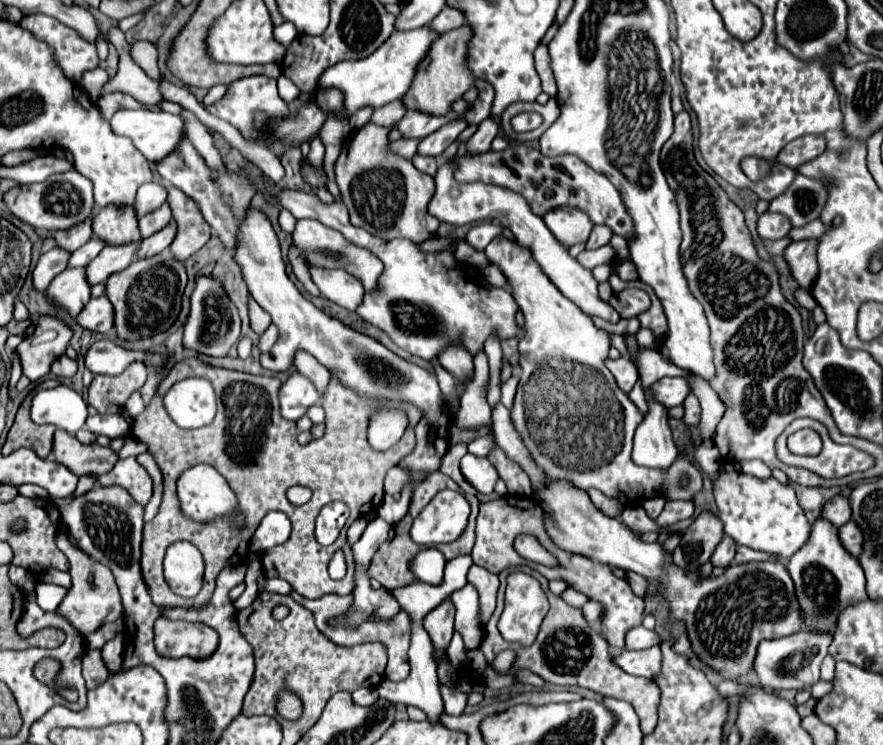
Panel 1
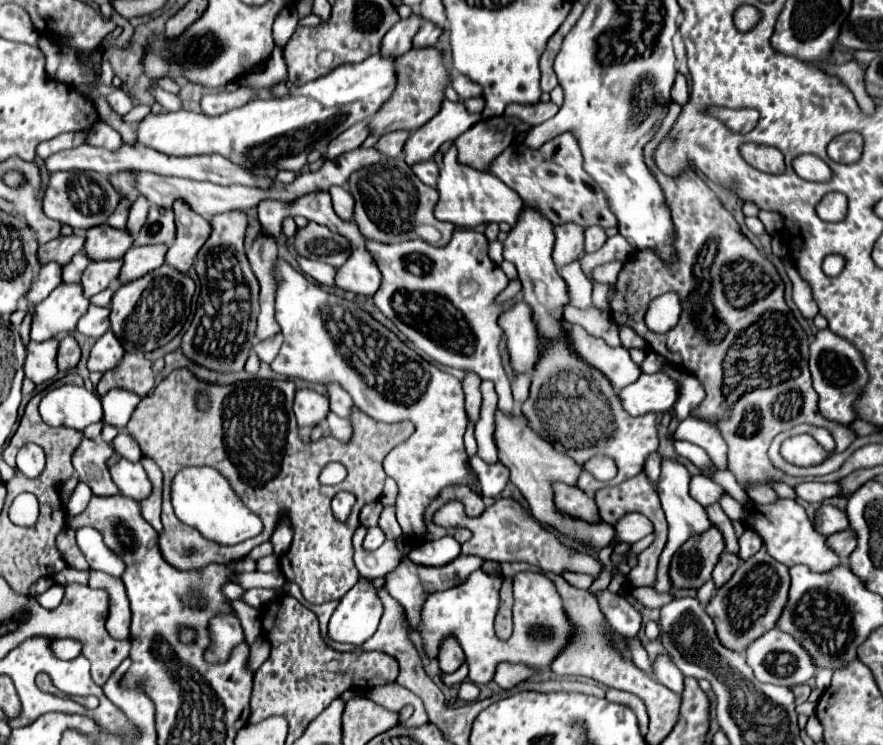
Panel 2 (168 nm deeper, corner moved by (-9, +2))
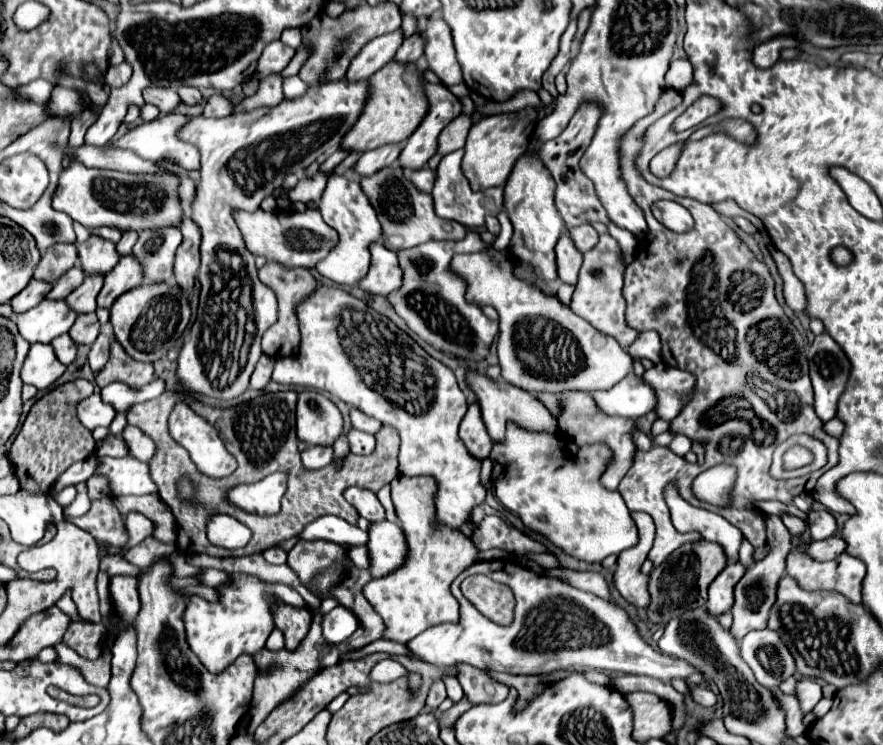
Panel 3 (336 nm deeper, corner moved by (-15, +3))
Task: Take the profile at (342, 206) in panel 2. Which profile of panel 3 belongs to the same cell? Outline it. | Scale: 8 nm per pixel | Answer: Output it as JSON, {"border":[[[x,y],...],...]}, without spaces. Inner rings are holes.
{"border":[[[334,176],[328,180],[328,186],[324,190],[324,198],[320,198],[320,214],[326,224],[330,224],[340,234],[340,242],[336,248],[316,264],[316,270],[342,286],[354,286],[364,274],[368,272],[370,254],[368,246],[380,238],[380,222],[376,218],[376,210],[372,210],[366,194],[362,192],[360,184],[356,180],[350,180],[346,176]]]}

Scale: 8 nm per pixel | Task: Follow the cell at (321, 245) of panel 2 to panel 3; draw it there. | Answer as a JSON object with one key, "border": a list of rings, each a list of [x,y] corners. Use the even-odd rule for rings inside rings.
{"border":[[[306,210],[304,214],[276,214],[276,212],[238,212],[234,214],[244,234],[244,242],[254,256],[266,256],[268,260],[282,262],[284,266],[304,266],[314,268],[316,262],[326,258],[330,250],[340,242],[338,232],[330,228],[316,210]]]}

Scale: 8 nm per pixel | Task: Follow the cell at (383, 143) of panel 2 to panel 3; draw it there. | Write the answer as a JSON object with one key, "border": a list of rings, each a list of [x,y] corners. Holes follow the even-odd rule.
{"border":[[[384,144],[380,148],[374,148],[374,150],[368,150],[360,156],[358,164],[356,164],[356,172],[360,176],[368,176],[368,174],[374,174],[376,170],[384,168],[384,166],[390,166],[398,160],[398,154],[400,154],[402,146],[400,144]]]}

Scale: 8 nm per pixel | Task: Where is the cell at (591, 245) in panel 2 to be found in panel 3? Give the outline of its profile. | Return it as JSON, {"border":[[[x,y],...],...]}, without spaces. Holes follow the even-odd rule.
{"border":[[[586,224],[586,226],[572,228],[570,230],[570,236],[572,236],[572,240],[574,240],[574,244],[576,244],[576,248],[580,252],[588,252],[588,250],[592,250],[596,246],[600,234],[590,224]]]}

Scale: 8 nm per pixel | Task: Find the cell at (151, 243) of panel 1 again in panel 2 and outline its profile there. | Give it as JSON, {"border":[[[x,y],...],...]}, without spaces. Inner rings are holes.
{"border":[[[146,245],[146,247],[130,247],[126,255],[122,257],[124,265],[118,275],[118,283],[130,283],[134,279],[140,279],[142,275],[148,275],[150,271],[164,265],[166,245]]]}

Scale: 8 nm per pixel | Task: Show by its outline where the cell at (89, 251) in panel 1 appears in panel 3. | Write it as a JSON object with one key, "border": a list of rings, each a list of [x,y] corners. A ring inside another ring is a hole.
{"border":[[[74,266],[72,270],[68,270],[68,272],[54,284],[54,288],[52,288],[52,292],[48,294],[48,298],[54,298],[54,300],[66,298],[70,292],[74,292],[74,290],[84,282],[84,278],[86,278],[84,270],[80,270],[80,266]]]}

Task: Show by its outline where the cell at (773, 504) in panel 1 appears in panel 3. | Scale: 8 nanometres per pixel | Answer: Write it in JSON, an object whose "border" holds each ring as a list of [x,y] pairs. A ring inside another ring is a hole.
{"border":[[[798,544],[786,558],[786,574],[796,578],[800,582],[800,586],[804,586],[806,590],[836,590],[840,594],[844,594],[846,598],[850,598],[852,602],[860,602],[860,584],[864,578],[864,562],[860,562],[858,558],[852,558],[847,552],[843,552],[836,560],[830,562],[816,562],[808,556],[806,552],[806,544]]]}

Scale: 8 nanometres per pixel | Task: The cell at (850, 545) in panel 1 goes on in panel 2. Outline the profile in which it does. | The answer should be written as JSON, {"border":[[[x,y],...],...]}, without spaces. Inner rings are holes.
{"border":[[[846,529],[846,531],[840,531],[840,533],[834,533],[834,535],[826,537],[826,545],[836,555],[840,555],[842,559],[846,559],[854,551],[854,547],[856,547],[856,535],[854,535],[854,531]]]}

